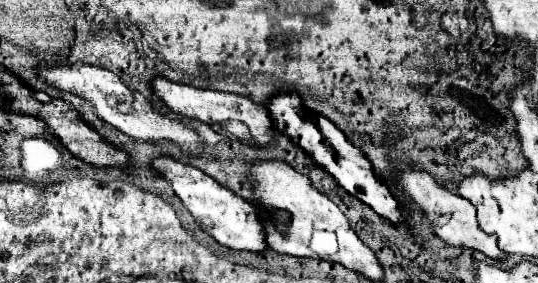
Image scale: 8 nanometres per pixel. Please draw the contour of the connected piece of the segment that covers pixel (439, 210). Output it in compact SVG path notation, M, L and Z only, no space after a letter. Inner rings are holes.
M402 170L398 176L396 176L398 184L404 188L404 196L398 196L400 200L412 200L416 202L416 206L426 214L428 222L432 224L432 228L436 230L436 234L450 246L460 246L460 248L470 248L470 250L478 250L482 252L484 256L492 258L492 260L506 260L506 252L502 252L498 246L496 246L496 240L494 236L488 236L484 234L480 228L478 228L478 222L476 222L476 208L462 196L458 194L452 194L448 192L444 186L440 186L428 172L420 172L420 170Z

